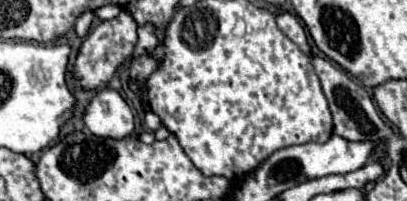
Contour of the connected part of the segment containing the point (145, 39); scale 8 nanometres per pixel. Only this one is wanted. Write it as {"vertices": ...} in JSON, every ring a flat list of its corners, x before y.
{"vertices":[[145,25,145,27,141,27,137,33,139,33,139,41,137,41,137,47,135,47,135,57,143,55,145,51,151,51,151,49,157,45,155,35,153,35,153,27]]}

